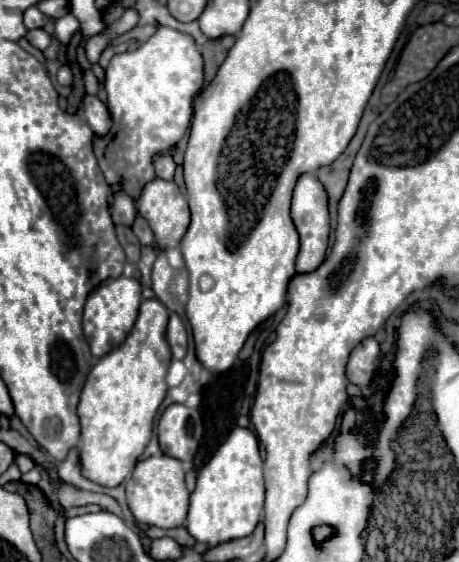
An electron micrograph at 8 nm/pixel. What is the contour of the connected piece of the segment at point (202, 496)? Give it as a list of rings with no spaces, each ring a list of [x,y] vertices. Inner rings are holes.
[[[236,426],[198,474],[196,488],[190,494],[186,528],[198,542],[218,546],[220,542],[252,534],[262,516],[262,508],[264,478],[258,440],[250,428]]]

